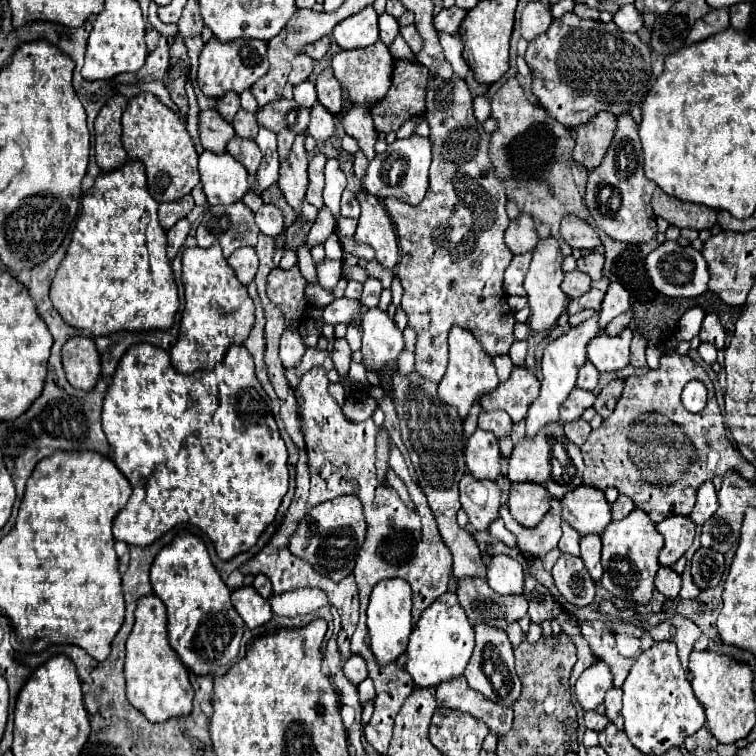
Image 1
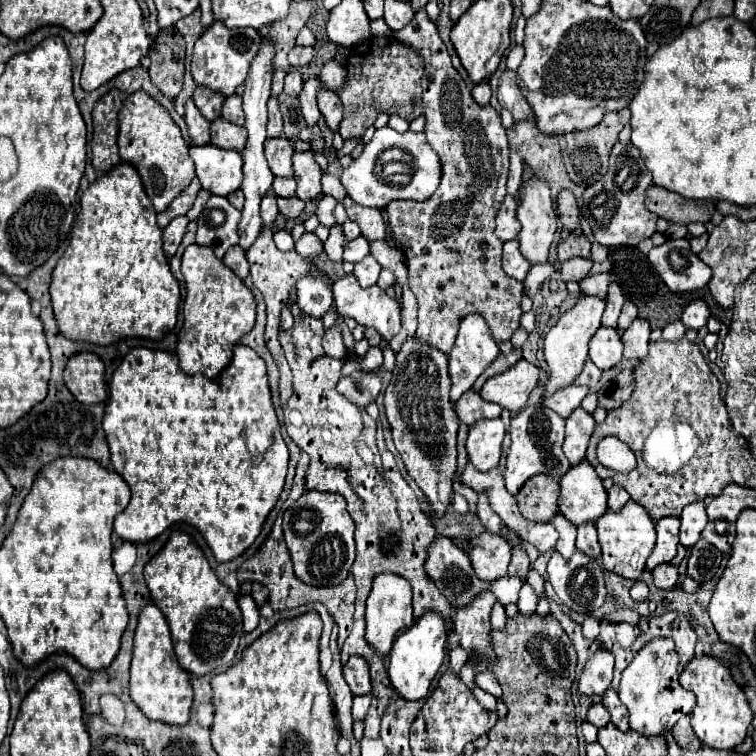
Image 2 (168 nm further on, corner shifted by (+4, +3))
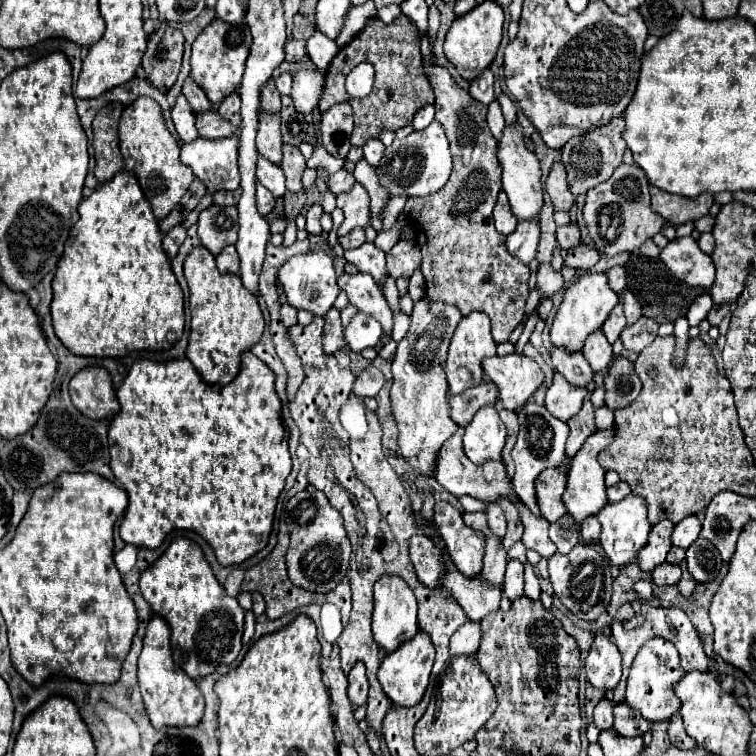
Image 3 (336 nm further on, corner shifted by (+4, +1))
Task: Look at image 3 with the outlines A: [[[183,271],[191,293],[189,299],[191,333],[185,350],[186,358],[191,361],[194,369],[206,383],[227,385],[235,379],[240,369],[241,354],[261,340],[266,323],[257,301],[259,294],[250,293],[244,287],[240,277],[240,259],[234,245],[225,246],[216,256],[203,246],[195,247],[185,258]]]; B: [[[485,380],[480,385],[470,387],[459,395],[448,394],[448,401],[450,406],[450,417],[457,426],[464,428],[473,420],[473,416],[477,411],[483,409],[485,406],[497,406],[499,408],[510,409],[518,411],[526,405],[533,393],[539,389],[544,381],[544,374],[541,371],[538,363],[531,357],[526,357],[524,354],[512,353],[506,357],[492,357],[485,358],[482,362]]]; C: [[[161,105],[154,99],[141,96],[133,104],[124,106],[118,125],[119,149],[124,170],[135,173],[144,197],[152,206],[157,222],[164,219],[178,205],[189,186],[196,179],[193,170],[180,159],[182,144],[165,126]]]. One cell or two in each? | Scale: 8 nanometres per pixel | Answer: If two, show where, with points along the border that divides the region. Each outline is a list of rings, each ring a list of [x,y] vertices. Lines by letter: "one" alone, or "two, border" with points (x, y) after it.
A: two, border (216, 256), (216, 268), (220, 272), (239, 274)
B: two, border (485, 379), (489, 380), (496, 387), (498, 404)
C: one

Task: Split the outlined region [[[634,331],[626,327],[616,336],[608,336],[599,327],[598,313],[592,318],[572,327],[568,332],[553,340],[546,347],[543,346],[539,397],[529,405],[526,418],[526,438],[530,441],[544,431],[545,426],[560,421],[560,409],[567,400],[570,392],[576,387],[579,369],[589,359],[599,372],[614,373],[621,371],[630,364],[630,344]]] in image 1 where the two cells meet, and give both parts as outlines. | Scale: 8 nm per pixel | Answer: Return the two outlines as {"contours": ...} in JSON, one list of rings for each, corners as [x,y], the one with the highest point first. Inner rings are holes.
{"contours":[[[[595,313],[592,318],[570,328],[568,332],[547,344],[546,347],[543,346],[544,354],[542,354],[540,362],[543,380],[540,382],[539,397],[529,405],[526,418],[524,419],[527,429],[525,437],[530,441],[542,433],[545,426],[560,421],[561,406],[567,400],[570,392],[575,389],[579,369],[588,360],[587,345],[590,340],[598,336],[600,331],[602,329],[599,327],[598,313]]],[[[626,327],[616,336],[608,336],[600,331],[587,345],[587,358],[599,372],[614,373],[630,364],[630,344],[634,331]]]]}

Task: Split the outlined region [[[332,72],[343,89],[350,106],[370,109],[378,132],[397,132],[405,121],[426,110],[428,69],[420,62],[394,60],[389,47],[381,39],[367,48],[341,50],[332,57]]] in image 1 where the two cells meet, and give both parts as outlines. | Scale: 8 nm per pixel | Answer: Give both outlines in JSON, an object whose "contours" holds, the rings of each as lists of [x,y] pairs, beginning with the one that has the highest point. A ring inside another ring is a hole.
{"contours":[[[[381,39],[367,48],[341,50],[336,52],[332,58],[332,72],[337,77],[343,89],[345,101],[350,106],[363,106],[370,109],[385,98],[391,87],[395,60],[389,52],[389,47],[385,46]]],[[[395,60],[391,87],[385,98],[376,106],[370,108],[373,125],[378,132],[388,134],[397,132],[405,121],[413,116],[421,115],[426,110],[426,88],[428,83],[428,69],[420,62],[407,62]]]]}

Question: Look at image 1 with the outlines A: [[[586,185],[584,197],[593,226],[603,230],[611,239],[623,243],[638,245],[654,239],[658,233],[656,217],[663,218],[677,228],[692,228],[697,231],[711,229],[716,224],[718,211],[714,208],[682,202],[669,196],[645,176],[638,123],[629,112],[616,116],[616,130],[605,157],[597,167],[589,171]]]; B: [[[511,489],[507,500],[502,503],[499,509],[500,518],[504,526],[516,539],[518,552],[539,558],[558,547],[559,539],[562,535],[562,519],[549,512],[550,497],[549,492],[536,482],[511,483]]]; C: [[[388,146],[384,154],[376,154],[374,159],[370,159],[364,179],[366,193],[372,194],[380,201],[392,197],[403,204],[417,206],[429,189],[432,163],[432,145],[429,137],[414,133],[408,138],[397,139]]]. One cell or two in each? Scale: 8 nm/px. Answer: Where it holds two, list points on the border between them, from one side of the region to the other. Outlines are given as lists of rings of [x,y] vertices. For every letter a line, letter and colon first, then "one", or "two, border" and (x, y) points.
A: two, border (658, 187), (652, 192), (650, 199), (651, 209), (655, 217)
B: two, border (505, 502), (510, 515), (518, 523), (527, 527), (535, 525), (548, 511)
C: one

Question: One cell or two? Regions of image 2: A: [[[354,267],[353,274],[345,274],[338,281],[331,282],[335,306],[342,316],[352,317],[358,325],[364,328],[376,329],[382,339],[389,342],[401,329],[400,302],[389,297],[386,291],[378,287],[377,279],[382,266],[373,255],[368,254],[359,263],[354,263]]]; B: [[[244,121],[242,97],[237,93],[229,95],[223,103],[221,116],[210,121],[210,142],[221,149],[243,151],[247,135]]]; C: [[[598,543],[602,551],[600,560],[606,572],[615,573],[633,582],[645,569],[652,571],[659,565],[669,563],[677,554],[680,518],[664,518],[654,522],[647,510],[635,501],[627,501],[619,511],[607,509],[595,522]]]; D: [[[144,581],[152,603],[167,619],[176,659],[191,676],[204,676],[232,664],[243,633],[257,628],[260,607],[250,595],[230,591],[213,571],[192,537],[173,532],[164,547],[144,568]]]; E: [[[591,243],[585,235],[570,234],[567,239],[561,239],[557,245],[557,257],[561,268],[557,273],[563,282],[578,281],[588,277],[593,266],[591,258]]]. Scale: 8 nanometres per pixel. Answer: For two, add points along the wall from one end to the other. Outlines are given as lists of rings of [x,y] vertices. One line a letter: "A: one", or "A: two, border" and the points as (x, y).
A: two, border (354, 273), (356, 280), (362, 286), (376, 284)
B: two, border (220, 117), (232, 122), (243, 126)
C: two, border (655, 522), (655, 540), (644, 562), (646, 568)
D: two, border (238, 595), (237, 602), (241, 612), (244, 632)
E: two, border (589, 258), (571, 256), (560, 263)

